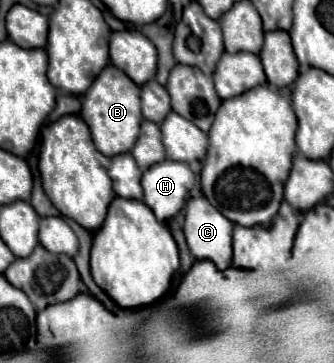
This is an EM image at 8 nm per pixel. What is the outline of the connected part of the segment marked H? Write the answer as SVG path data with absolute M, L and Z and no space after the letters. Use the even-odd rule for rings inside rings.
M165 159L143 173L141 185L145 191L143 203L157 215L157 221L167 221L185 205L189 189L195 185L195 175L187 163Z

